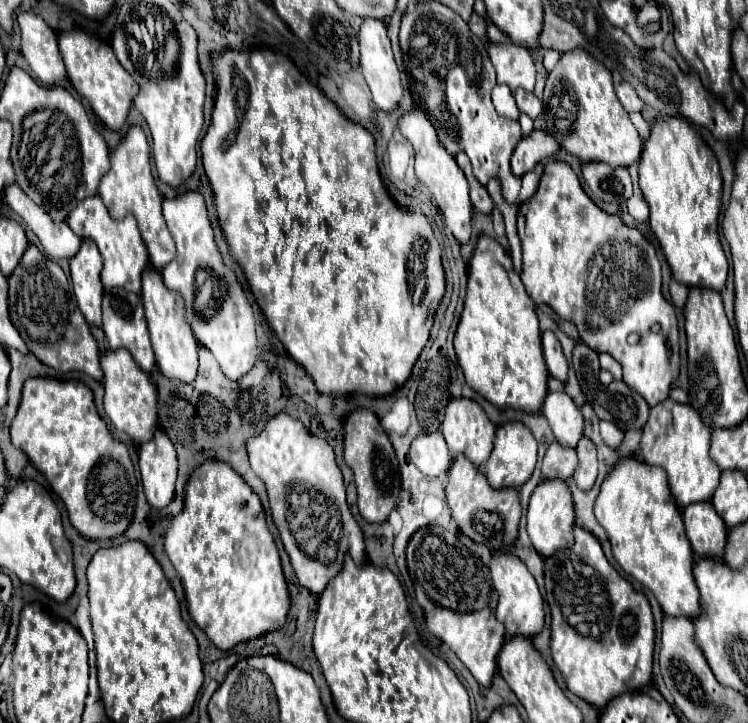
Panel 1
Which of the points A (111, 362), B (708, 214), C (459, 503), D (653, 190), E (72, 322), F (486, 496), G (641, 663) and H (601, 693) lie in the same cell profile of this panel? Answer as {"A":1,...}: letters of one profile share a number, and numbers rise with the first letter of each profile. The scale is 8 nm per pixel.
{"A":1,"B":2,"C":3,"D":2,"E":4,"F":3,"G":5,"H":5}

